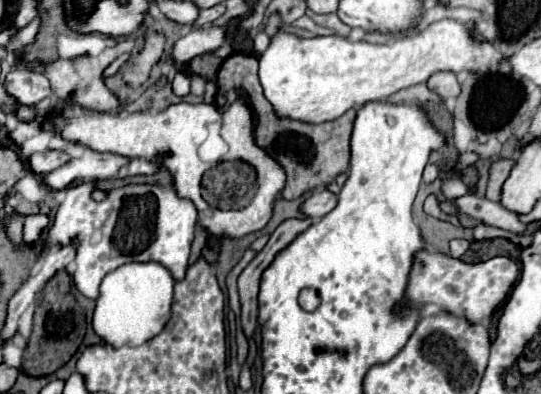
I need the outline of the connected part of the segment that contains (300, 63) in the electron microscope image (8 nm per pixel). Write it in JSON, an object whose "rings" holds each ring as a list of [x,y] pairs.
{"rings":[[[443,19],[425,31],[393,39],[383,45],[349,41],[339,35],[301,39],[279,31],[259,55],[259,81],[265,99],[279,117],[305,123],[325,123],[347,109],[361,109],[369,101],[385,101],[399,89],[425,83],[437,71],[487,71],[499,65],[503,53],[495,43],[477,41],[465,23]]]}

